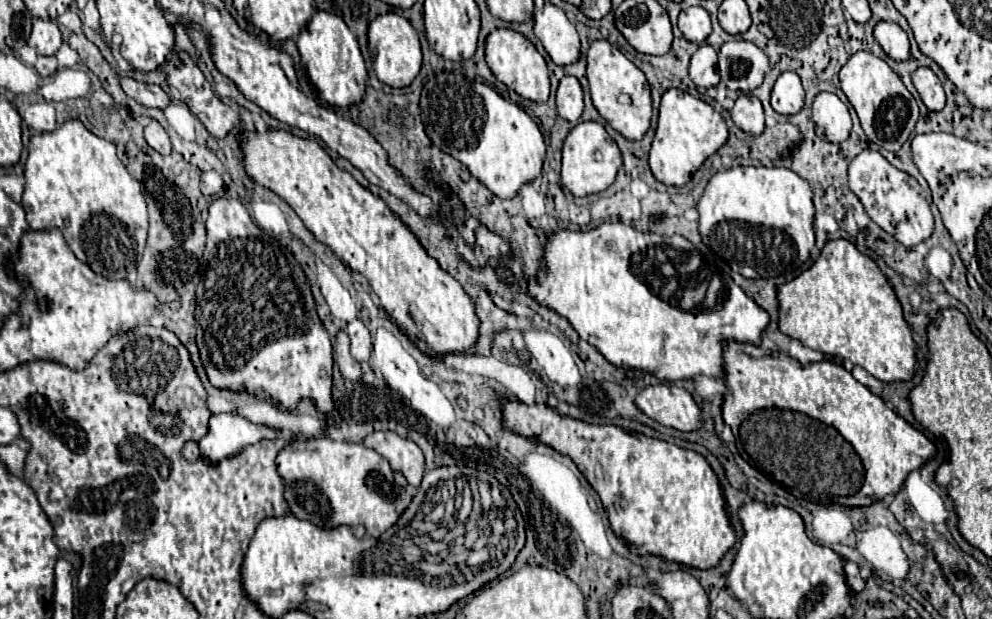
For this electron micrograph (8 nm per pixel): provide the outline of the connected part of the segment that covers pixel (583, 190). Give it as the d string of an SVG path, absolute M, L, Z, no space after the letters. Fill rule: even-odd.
M581 121L569 131L562 148L561 183L569 189L573 197L601 193L615 181L621 165L623 165L623 159L621 159L619 147L607 135L605 127L595 121Z

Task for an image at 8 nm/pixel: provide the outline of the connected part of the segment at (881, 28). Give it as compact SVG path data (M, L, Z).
M879 21L873 31L877 43L883 47L883 51L895 59L895 61L905 61L909 57L909 39L907 33L891 21Z

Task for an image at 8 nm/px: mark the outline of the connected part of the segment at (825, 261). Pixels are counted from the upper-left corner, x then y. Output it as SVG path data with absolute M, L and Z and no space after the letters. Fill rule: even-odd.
M845 239L827 241L813 267L803 271L793 281L787 281L777 287L777 299L779 299L779 331L789 335L791 339L797 339L805 347L821 351L825 355L835 355L843 361L851 361L853 365L863 367L869 375L885 383L909 381L913 377L915 343L909 325L903 319L901 305L891 285L875 265L875 261L857 251L853 243Z

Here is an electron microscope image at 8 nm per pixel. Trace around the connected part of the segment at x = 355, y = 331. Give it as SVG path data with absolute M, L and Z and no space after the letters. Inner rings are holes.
M355 319L347 325L347 335L351 337L351 355L361 363L361 361L369 361L373 345L371 345L371 335L369 329L365 327L365 323L361 319Z

